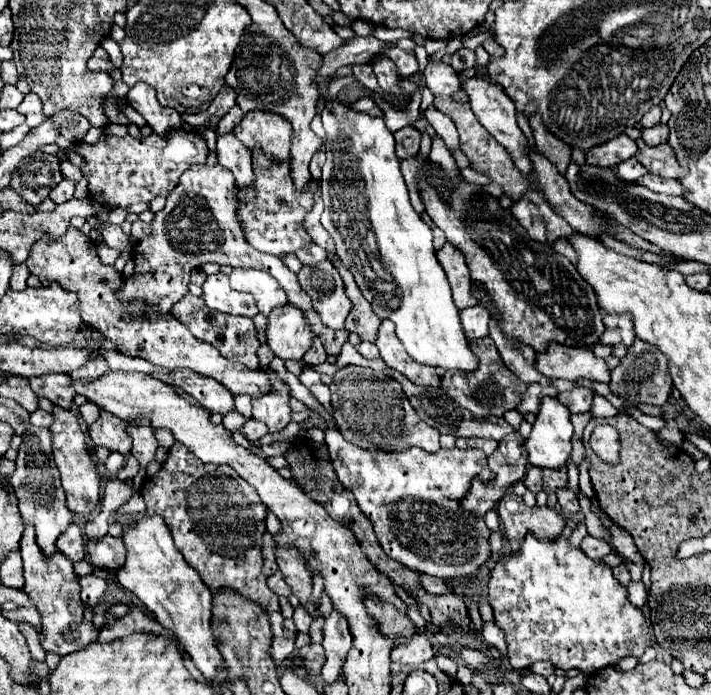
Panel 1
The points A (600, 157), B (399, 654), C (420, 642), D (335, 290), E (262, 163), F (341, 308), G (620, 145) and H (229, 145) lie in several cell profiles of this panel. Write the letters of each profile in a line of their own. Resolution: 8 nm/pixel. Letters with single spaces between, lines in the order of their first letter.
A G
B C
D F
E
H

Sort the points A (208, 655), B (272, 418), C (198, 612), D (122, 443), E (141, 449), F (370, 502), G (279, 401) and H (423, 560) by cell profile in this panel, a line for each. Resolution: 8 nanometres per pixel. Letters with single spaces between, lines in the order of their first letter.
A C
B G
D
E
F H

